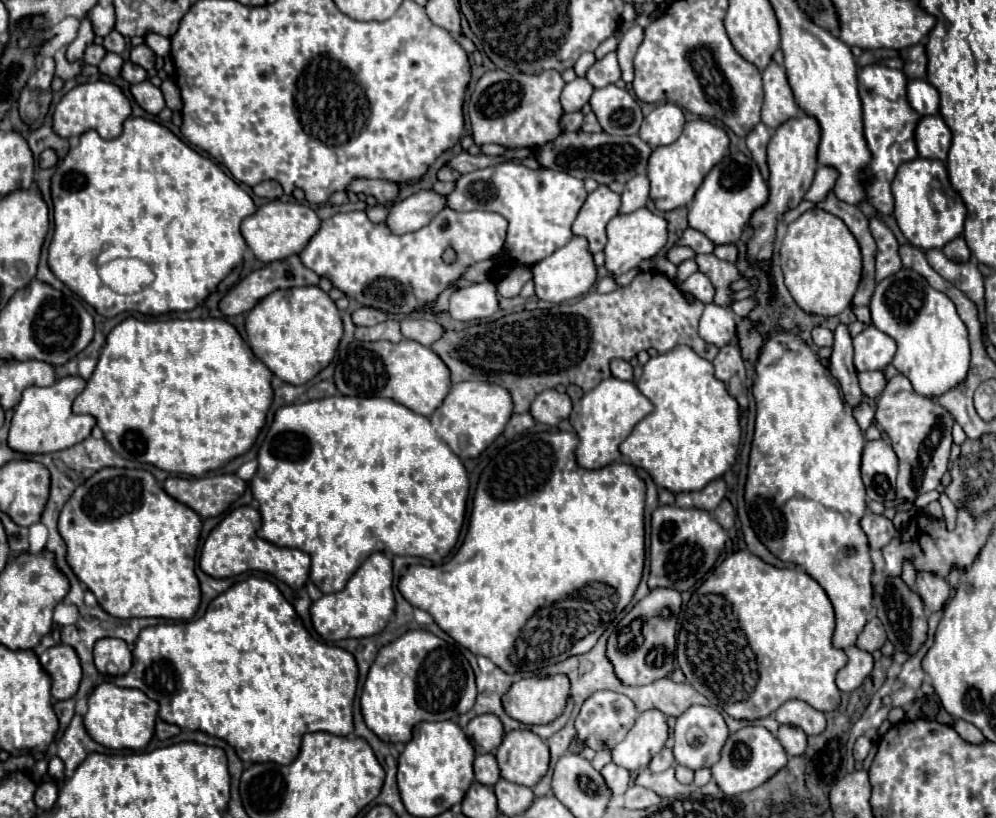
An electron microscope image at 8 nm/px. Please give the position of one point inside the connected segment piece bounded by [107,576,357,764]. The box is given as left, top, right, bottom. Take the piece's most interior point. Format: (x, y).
(248, 672)

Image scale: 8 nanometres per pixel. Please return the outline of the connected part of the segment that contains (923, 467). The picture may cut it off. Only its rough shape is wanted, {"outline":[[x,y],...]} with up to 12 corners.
{"outline":[[903,374],[875,418],[899,458],[895,498],[913,504],[947,472],[955,418]]}

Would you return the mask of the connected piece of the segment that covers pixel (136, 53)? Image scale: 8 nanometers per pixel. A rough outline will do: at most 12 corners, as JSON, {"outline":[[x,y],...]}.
{"outline":[[145,44],[131,50],[131,62],[151,70],[155,54]]}

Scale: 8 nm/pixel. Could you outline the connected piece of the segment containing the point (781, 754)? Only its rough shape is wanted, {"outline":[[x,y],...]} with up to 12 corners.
{"outline":[[763,726],[733,732],[713,780],[749,792],[787,764]]}

